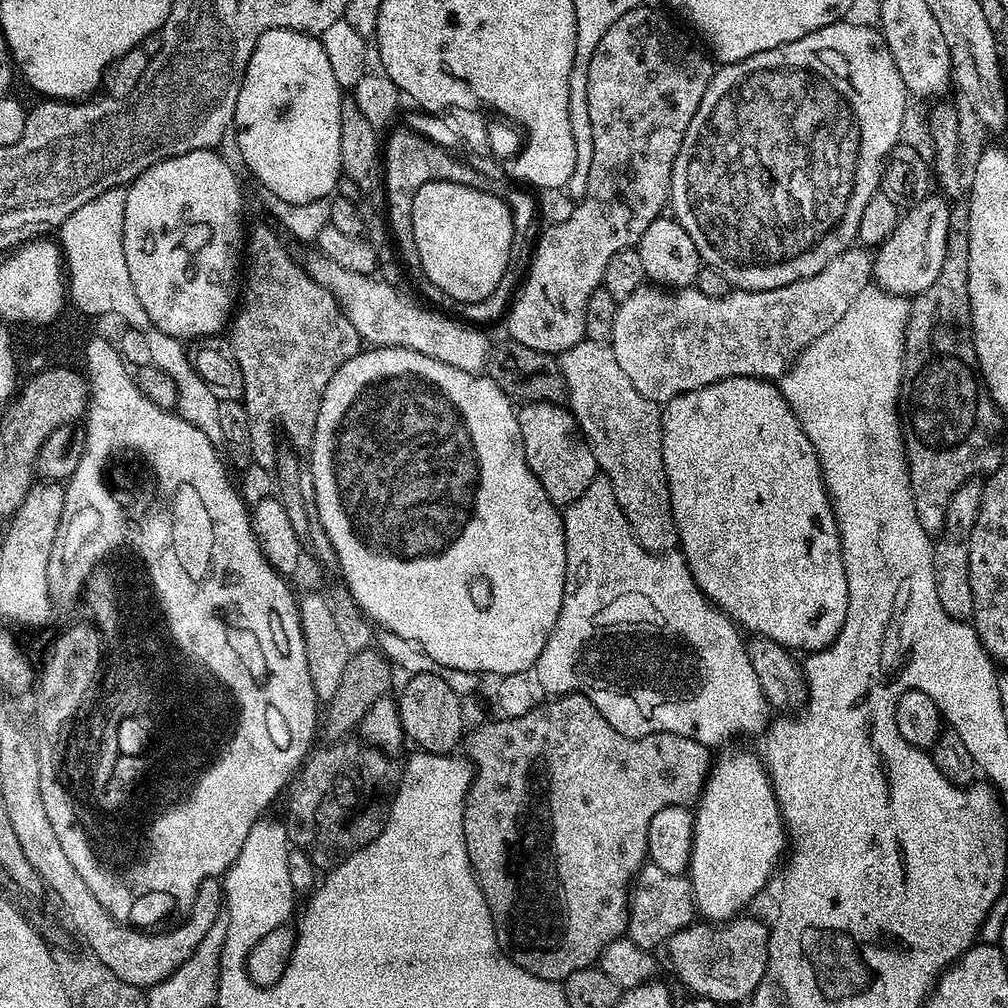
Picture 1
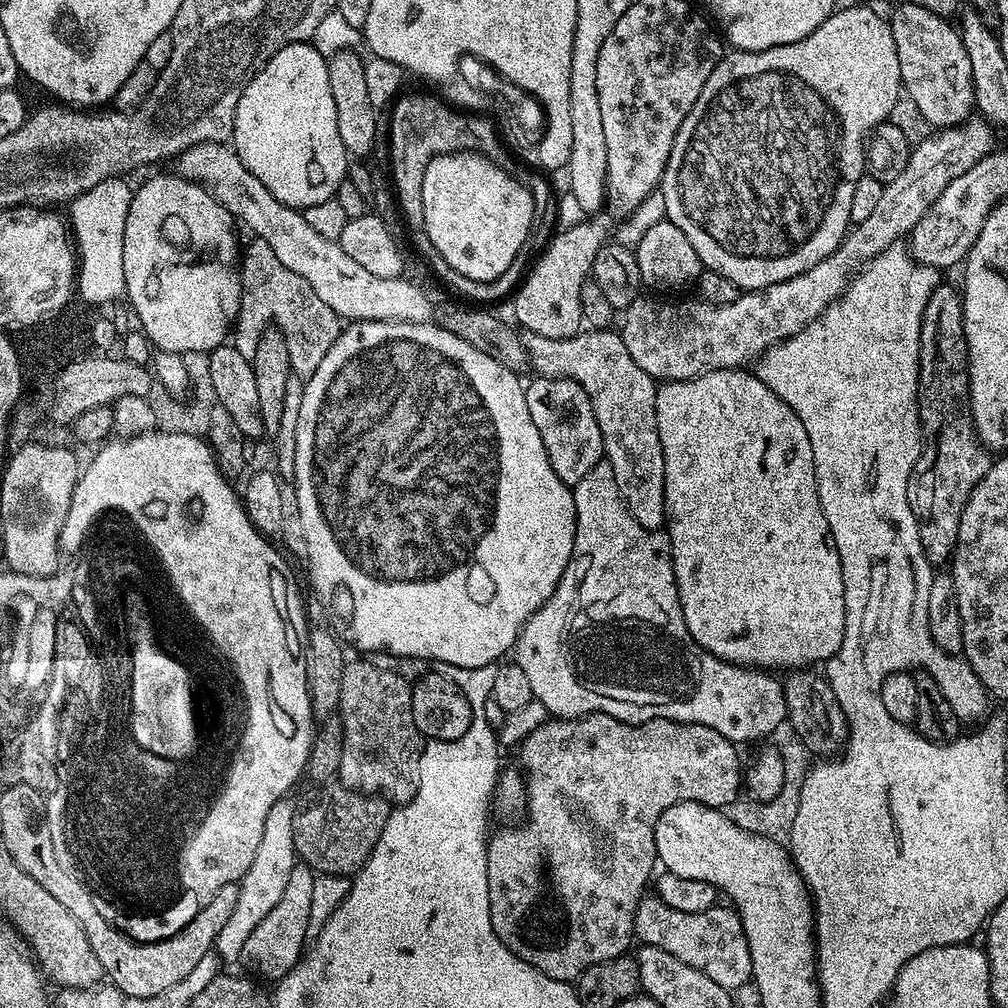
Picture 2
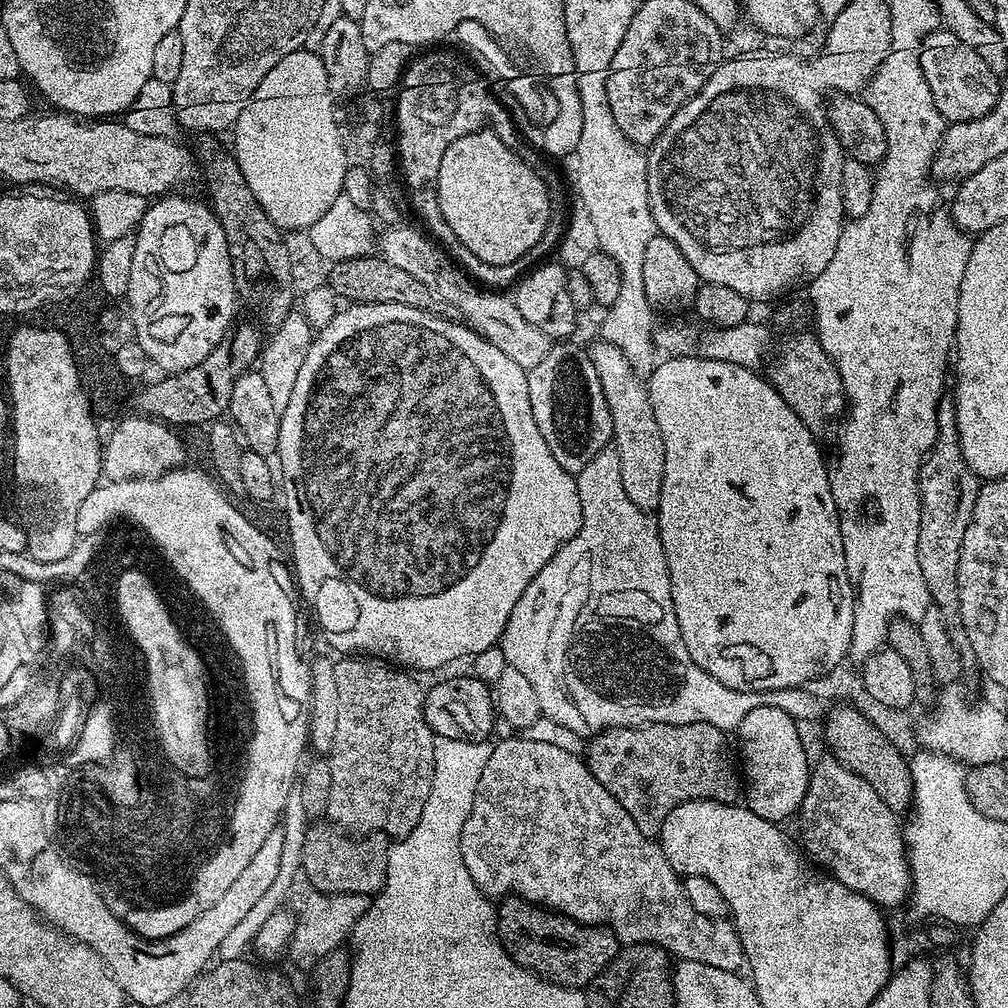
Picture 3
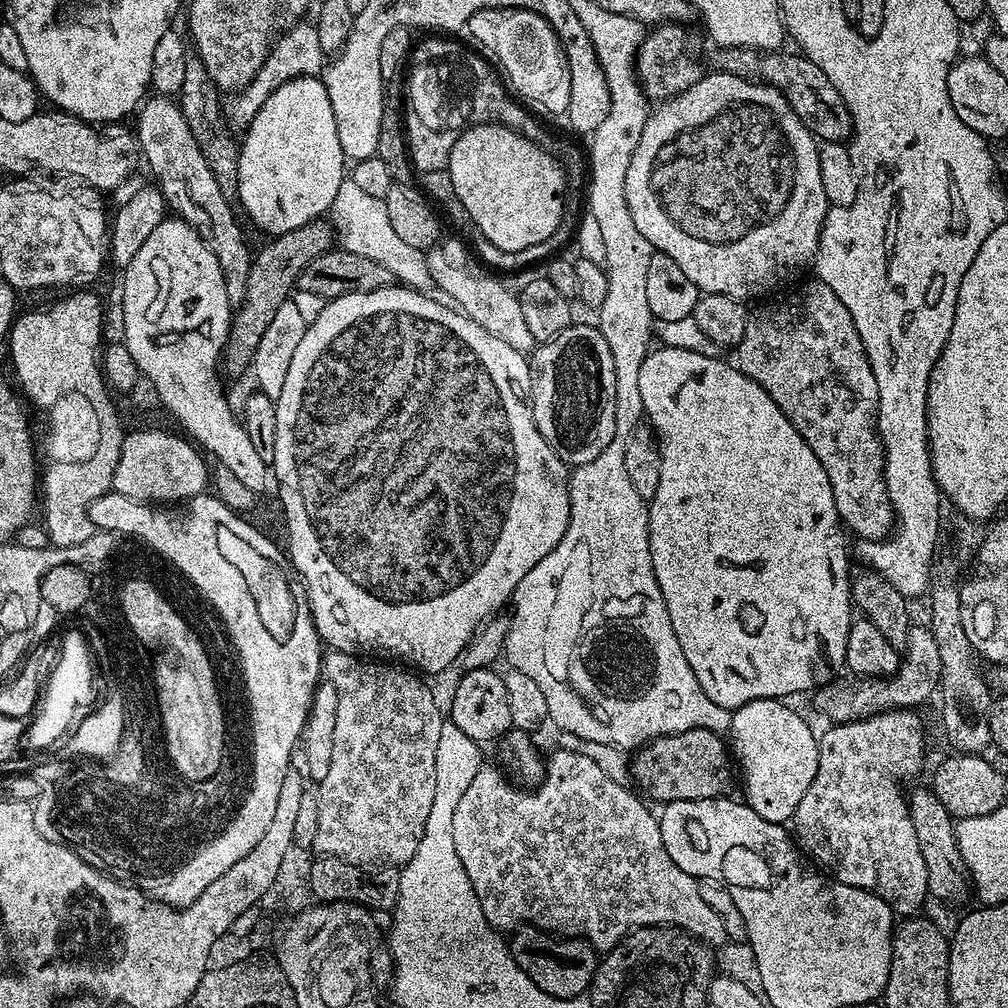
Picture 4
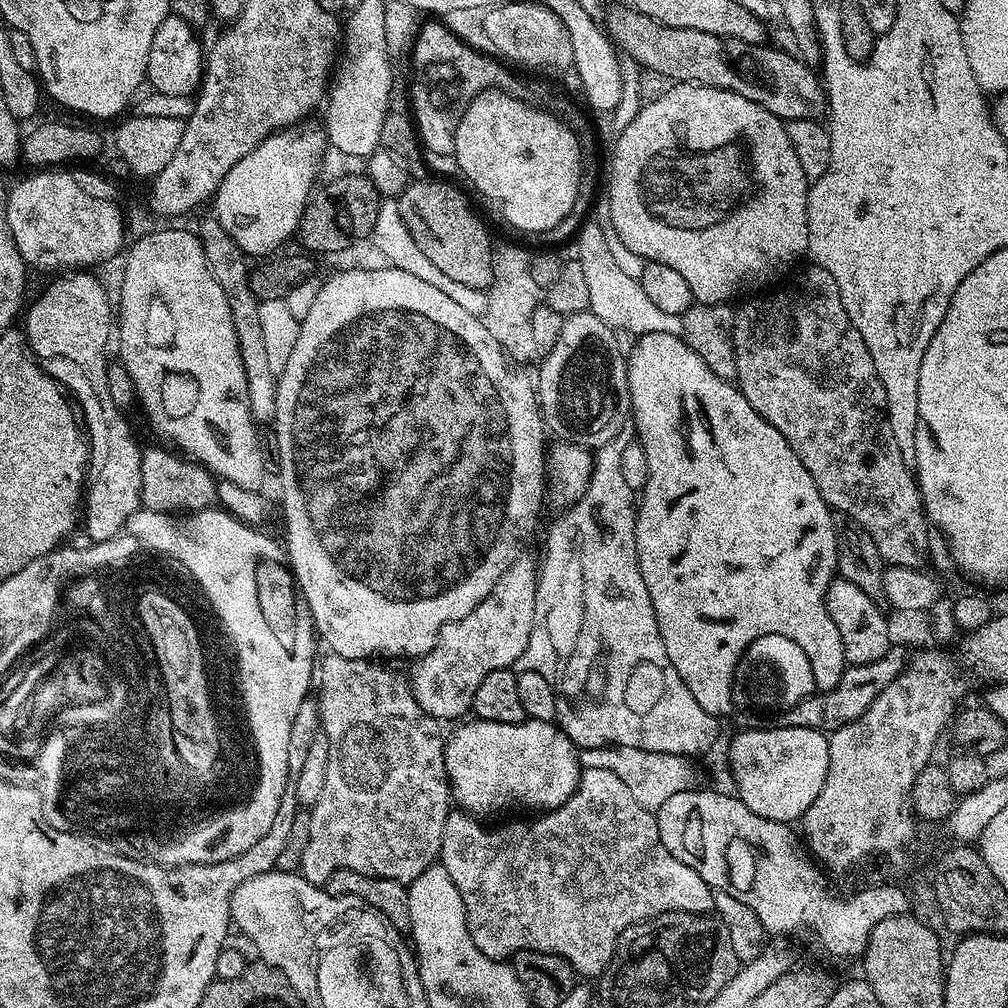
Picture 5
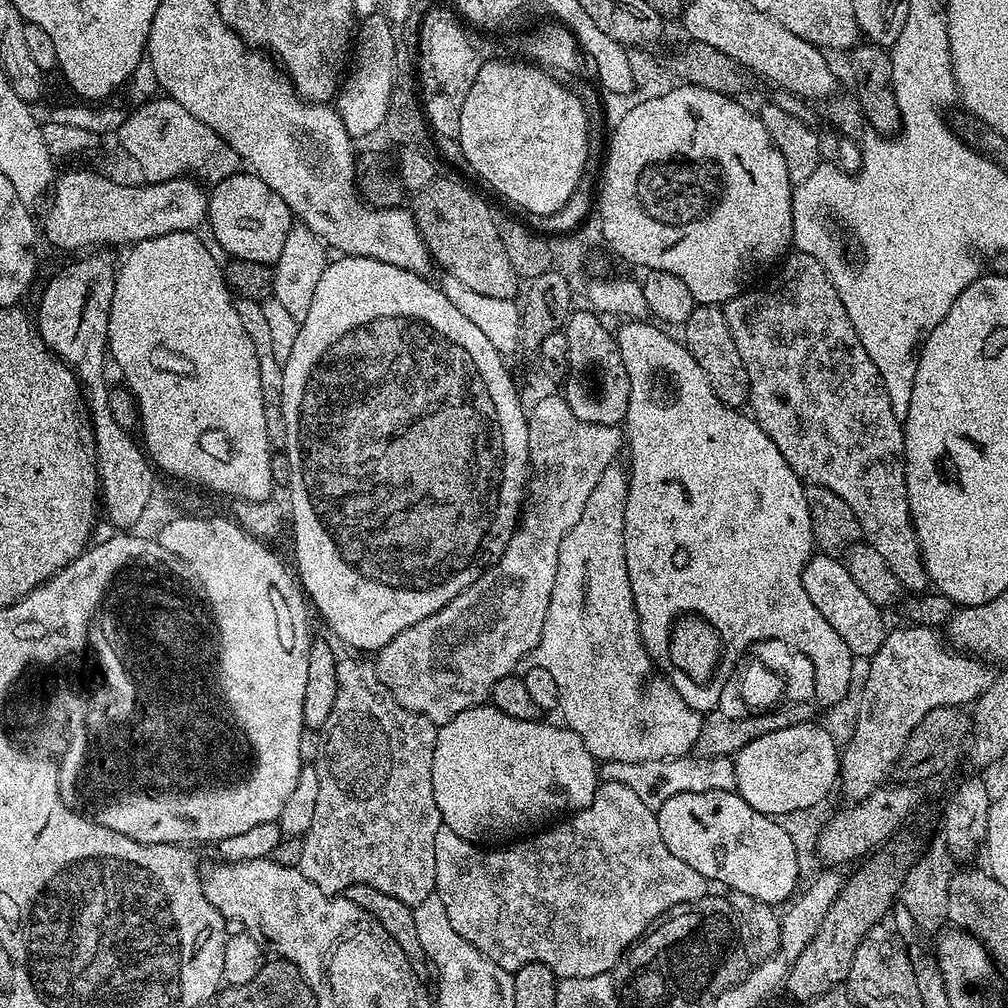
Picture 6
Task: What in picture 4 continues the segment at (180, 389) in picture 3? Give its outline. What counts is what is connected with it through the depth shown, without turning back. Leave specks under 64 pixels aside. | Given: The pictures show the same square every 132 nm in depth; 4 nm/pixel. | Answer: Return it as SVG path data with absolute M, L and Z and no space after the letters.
M321 218L306 222L306 226L298 226L298 230L286 230L286 234L273 236L267 242L269 244L252 257L244 301L235 305L232 314L228 341L224 343L224 352L220 355L220 368L225 377L240 376L243 372L245 375L251 369L254 350L258 350L258 341L263 331L266 326L270 326L278 306L282 306L282 302L291 297L302 270L311 260L333 247L334 229L327 219Z

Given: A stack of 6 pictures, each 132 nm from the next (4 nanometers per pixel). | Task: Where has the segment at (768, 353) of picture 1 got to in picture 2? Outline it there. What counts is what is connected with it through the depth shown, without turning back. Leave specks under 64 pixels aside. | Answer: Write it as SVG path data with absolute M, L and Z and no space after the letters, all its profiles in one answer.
M972 118L954 127L942 128L931 133L919 145L913 147L910 158L906 162L906 170L894 178L894 182L884 185L879 202L867 216L866 222L855 225L844 237L844 241L836 247L834 254L822 258L818 266L806 270L806 274L798 274L798 278L790 278L786 282L778 282L769 288L745 291L738 299L729 304L709 304L699 298L680 300L684 298L657 298L652 294L641 295L640 299L623 309L624 328L619 329L620 336L626 342L626 350L630 350L630 358L646 370L657 382L669 380L692 380L714 370L727 368L743 369L760 359L761 354L775 344L788 340L798 330L810 326L814 318L818 318L828 309L840 295L847 290L848 281L859 273L868 261L875 256L881 256L893 244L903 241L911 233L912 228L938 202L938 194L958 178L958 174L966 174L970 166L977 164L982 158L989 156L997 147L993 125L980 118Z

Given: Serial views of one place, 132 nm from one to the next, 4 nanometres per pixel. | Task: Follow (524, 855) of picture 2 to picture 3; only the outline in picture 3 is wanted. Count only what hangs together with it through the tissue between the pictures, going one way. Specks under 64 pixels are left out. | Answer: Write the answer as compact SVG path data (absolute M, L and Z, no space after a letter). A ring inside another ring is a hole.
M694 722L690 725L647 724L639 728L608 728L591 737L590 743L586 748L586 763L588 769L594 774L594 778L598 778L598 782L602 782L602 786L606 786L606 790L610 790L610 794L614 794L614 798L618 798L618 802L622 802L626 814L630 814L630 818L634 818L638 830L642 834L656 838L660 835L660 827L666 818L666 814L670 814L670 810L674 810L674 806L678 806L682 802L690 802L691 800L716 800L720 804L737 803L738 797L742 792L742 784L738 779L737 765L736 768L732 765L732 756L728 753L728 744L724 741L724 736L725 733L721 729L710 726L709 724L703 724L702 722ZM513 895L499 901L496 908L496 933L518 966L563 988L587 989L591 980L619 954L622 947L612 929L607 926L579 924L569 916L562 916Z

